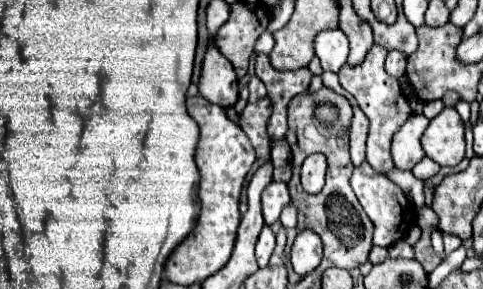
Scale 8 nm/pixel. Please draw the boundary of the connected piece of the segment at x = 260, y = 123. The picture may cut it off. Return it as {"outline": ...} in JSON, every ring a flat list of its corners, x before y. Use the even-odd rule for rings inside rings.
{"outline":[[260,99,256,103,248,103,244,107,244,111,240,113,240,121,238,125,242,127,242,131,248,135,248,139,252,141,254,149,256,149,256,161,252,165,252,173,264,165,264,161,270,161,270,147,272,141,266,133,266,121,272,113,270,101,268,99]]}

